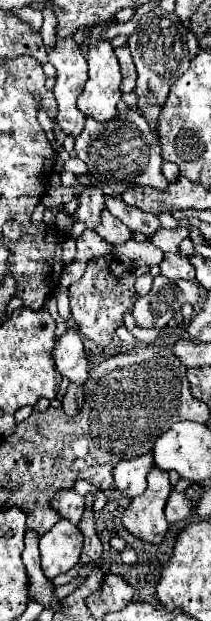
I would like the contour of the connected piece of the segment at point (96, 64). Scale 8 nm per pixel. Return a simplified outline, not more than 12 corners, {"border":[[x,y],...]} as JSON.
{"border":[[107,25],[89,31],[89,79],[79,111],[99,123],[117,119],[119,63]]}

